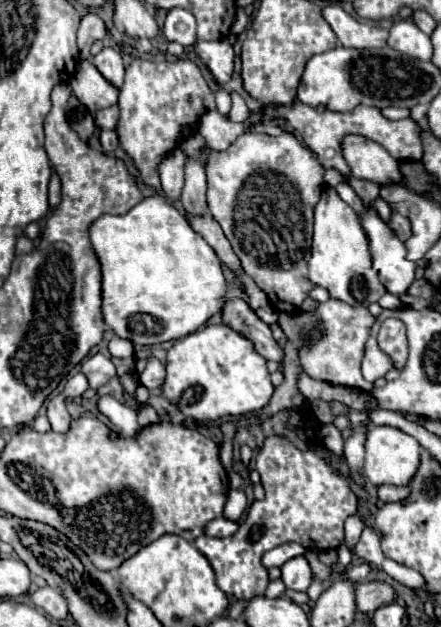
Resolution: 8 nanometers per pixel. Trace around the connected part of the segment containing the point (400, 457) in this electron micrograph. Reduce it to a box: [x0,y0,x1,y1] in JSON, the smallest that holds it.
[364,426,422,486]

